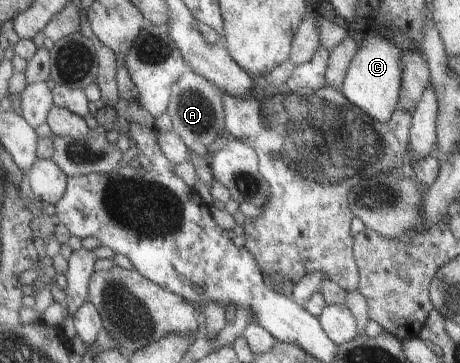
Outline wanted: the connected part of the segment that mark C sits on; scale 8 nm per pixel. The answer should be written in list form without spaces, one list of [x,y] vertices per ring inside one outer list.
[[[371,23],[366,36],[357,47],[338,91],[363,114],[369,115],[375,124],[385,122],[396,109],[398,92],[401,88],[402,66],[399,64],[402,57],[401,49],[394,46],[385,37],[379,35]]]

